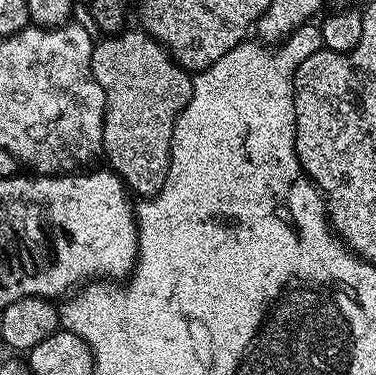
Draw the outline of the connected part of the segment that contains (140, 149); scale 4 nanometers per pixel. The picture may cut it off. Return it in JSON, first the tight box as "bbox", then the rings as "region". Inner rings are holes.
{"bbox":[92,29,193,197],"region":[[[125,29],[119,34],[109,34],[107,37],[101,38],[99,42],[92,48],[92,72],[98,81],[98,85],[102,85],[104,90],[104,132],[102,133],[102,141],[104,142],[102,148],[103,158],[108,158],[107,166],[115,171],[121,179],[124,180],[125,187],[129,192],[136,197],[151,197],[157,195],[162,189],[162,185],[166,185],[166,173],[170,169],[170,161],[172,160],[172,134],[174,133],[174,125],[176,119],[182,113],[182,109],[190,101],[192,96],[192,81],[193,76],[178,64],[169,55],[166,48],[162,46],[159,41],[153,39],[147,31],[143,29]]]}

